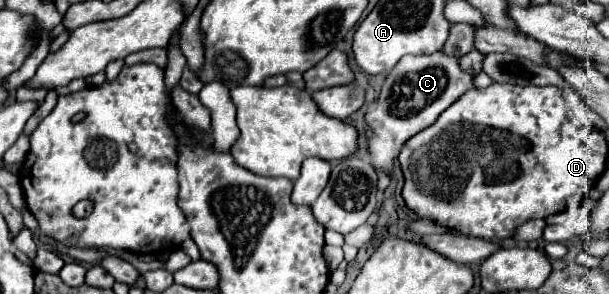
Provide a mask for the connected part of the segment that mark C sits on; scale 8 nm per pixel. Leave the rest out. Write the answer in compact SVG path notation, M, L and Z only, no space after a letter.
M436 51L430 55L402 57L400 63L388 73L376 107L366 115L366 121L374 129L374 137L370 141L372 165L384 173L392 173L392 161L396 159L400 147L412 135L430 127L442 111L446 111L470 89L474 89L474 79L470 73L460 69L458 57L454 55Z

